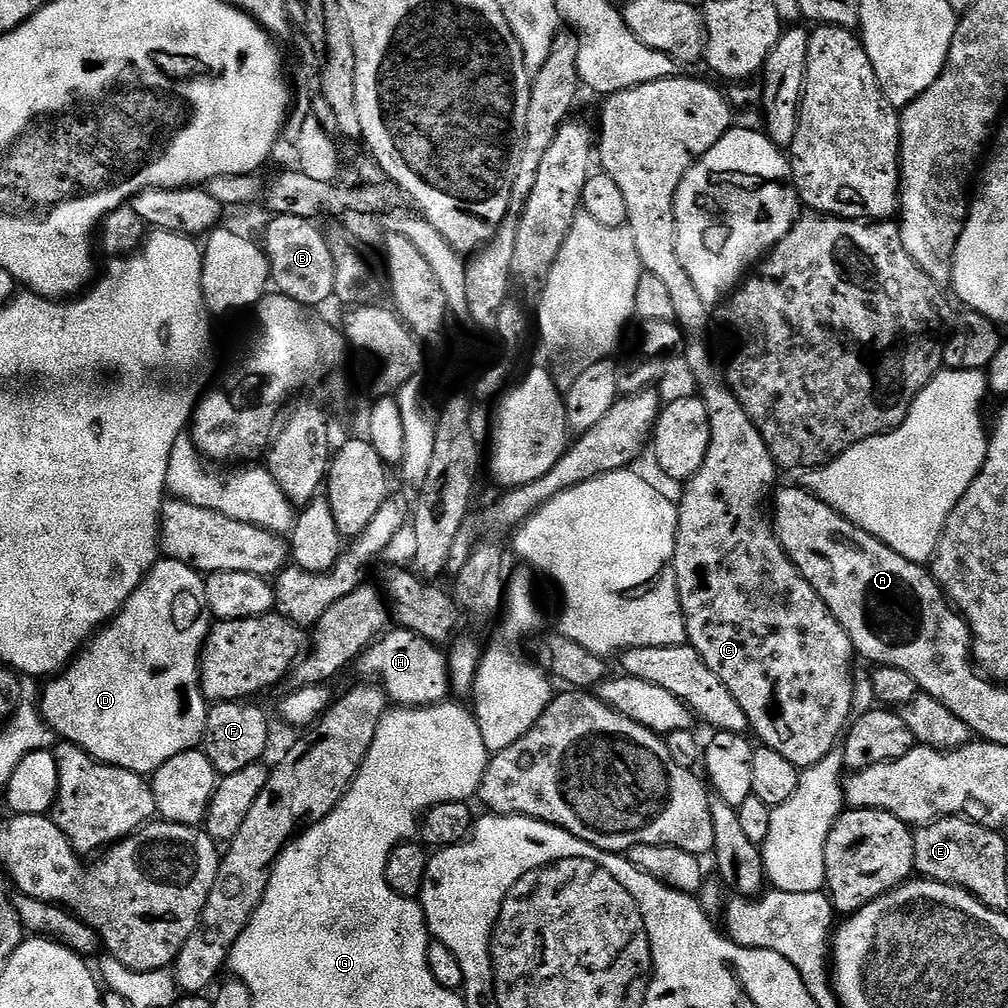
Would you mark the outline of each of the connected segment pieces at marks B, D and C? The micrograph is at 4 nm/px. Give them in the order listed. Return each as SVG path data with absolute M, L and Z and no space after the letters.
M275 215L262 236L262 247L268 253L268 271L275 291L305 306L324 304L336 295L334 254L330 254L328 236L315 219Z
M167 558L157 559L156 565L150 569L138 586L138 590L134 590L132 597L124 604L123 610L88 641L83 651L63 672L51 677L45 683L48 685L44 688L44 697L39 697L38 700L40 715L44 717L45 722L56 732L61 741L78 745L86 754L90 754L96 760L101 760L104 764L125 768L131 772L137 772L139 776L147 777L166 762L170 762L170 758L201 747L210 704L204 699L204 691L200 688L200 651L204 649L204 639L208 637L208 629L213 623L214 617L208 610L208 585L205 577L188 564Z
M692 340L689 344L687 341L686 352L687 348L688 368L692 371L697 386L700 387L698 395L704 401L706 414L710 418L710 446L706 450L706 462L702 462L698 474L694 474L691 480L683 485L684 497L678 500L680 513L678 514L676 550L672 565L676 574L680 609L688 631L687 643L691 644L694 650L698 650L702 662L706 662L706 666L710 666L710 670L714 670L714 674L718 674L718 678L722 678L726 690L730 690L730 694L734 694L734 698L742 706L742 710L746 710L749 727L753 733L756 731L757 737L755 736L755 739L757 741L760 739L759 743L763 747L778 750L778 754L782 754L782 758L787 758L789 762L794 762L796 768L803 770L822 762L822 758L826 758L826 754L830 754L830 750L837 748L854 719L852 703L856 700L856 684L852 681L852 656L854 657L852 640L846 634L842 622L838 622L838 618L834 618L830 606L826 606L826 602L822 602L822 598L816 593L814 586L810 586L810 582L806 582L806 578L800 573L798 566L794 566L794 562L790 562L782 542L776 537L776 531L772 528L769 513L765 509L764 512L760 509L764 503L764 507L769 503L770 497L777 487L778 469L776 459L770 454L758 426L754 426L750 414L746 414L742 402L738 402L736 395L731 392L727 383L722 379L721 373L720 376L716 373L716 364L712 361L711 350L700 340Z

